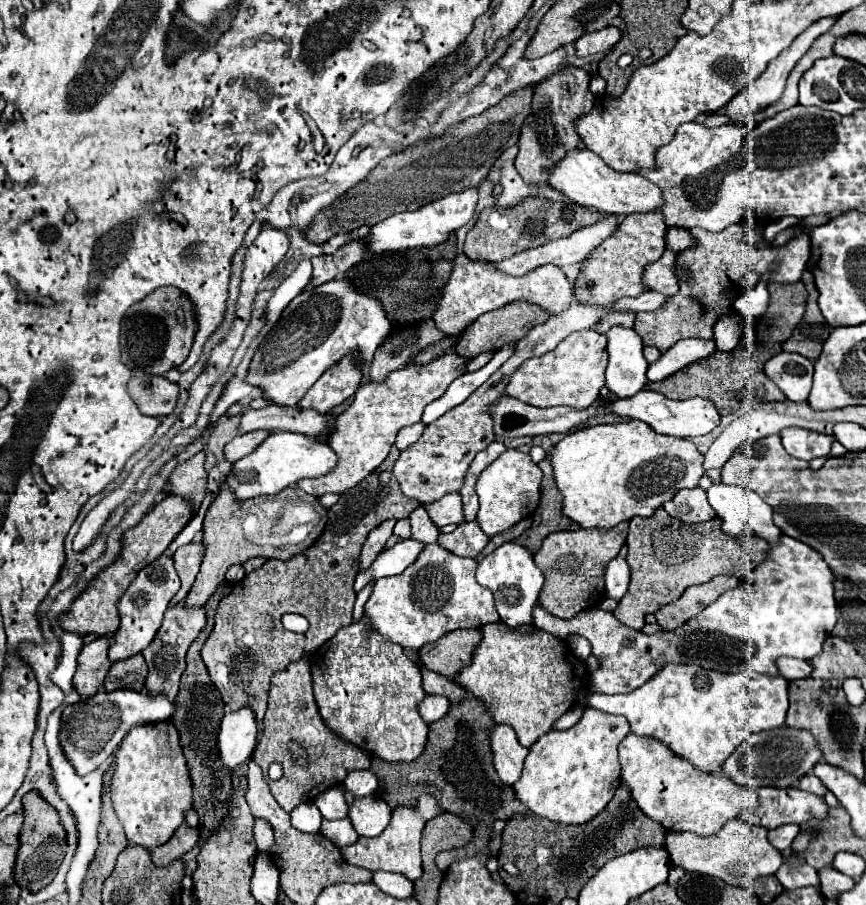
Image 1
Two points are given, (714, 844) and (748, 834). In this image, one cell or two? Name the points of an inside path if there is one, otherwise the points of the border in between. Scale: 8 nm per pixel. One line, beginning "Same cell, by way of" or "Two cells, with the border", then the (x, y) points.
Same cell, by way of (733, 845)

